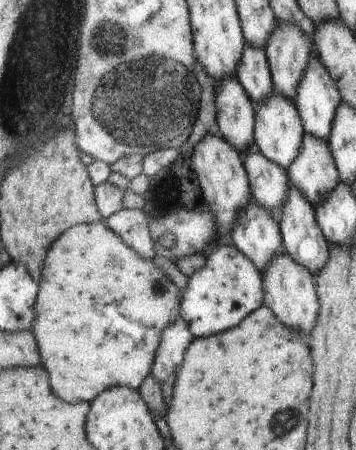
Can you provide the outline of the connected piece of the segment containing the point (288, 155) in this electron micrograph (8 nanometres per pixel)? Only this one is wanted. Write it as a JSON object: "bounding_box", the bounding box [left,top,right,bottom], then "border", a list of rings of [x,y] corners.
{"bounding_box":[254,90,304,170],"border":[[[272,90],[266,98],[254,103],[255,107],[255,140],[257,149],[268,160],[279,164],[284,170],[288,170],[291,164],[300,155],[304,136],[302,117],[299,115],[295,103],[287,96]]]}

